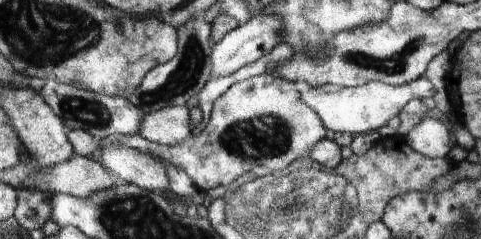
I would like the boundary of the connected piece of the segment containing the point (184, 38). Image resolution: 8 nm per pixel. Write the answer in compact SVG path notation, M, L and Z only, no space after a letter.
M203 17L191 18L185 26L177 30L178 52L171 61L157 65L144 77L139 88L128 99L141 110L143 114L152 113L165 107L185 105L205 86L210 76L209 36L212 36L212 23L207 23Z

